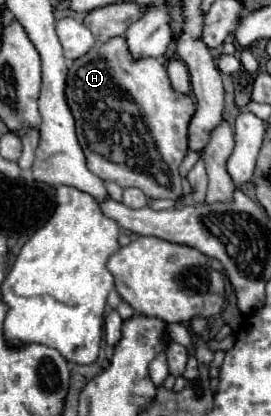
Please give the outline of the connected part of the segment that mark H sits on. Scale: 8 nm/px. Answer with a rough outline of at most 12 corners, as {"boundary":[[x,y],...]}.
{"boundary":[[124,37],[66,77],[88,169],[182,195],[192,97]]}

